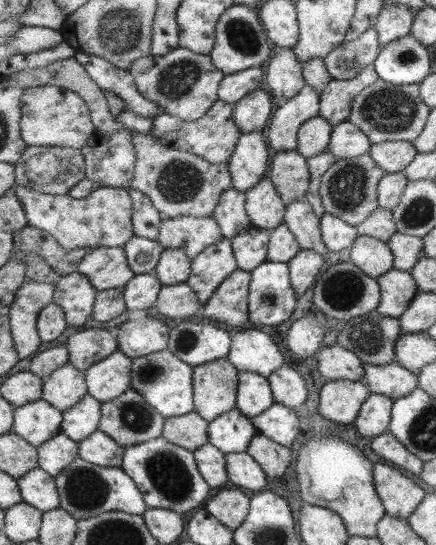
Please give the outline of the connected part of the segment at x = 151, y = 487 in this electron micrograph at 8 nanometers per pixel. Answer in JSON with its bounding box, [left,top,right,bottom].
[122,436,212,513]

